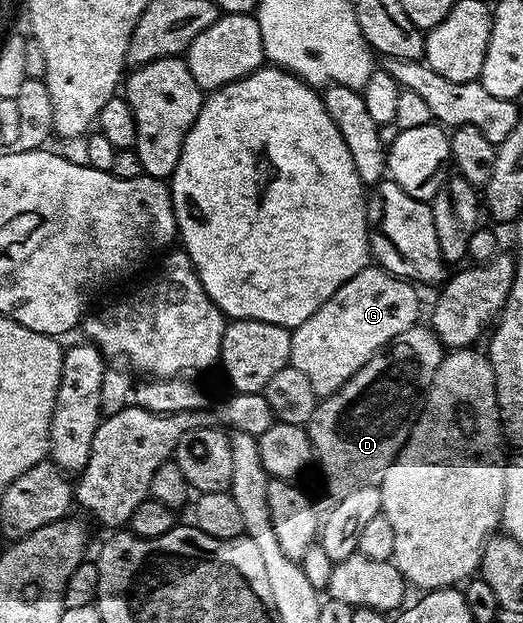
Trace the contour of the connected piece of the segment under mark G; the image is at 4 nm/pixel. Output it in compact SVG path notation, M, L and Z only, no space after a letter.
M382 267L363 268L351 281L339 285L303 325L292 328L291 366L307 377L317 396L335 394L378 351L384 351L407 329L418 326L421 303L417 300L417 291L408 279L401 279Z

